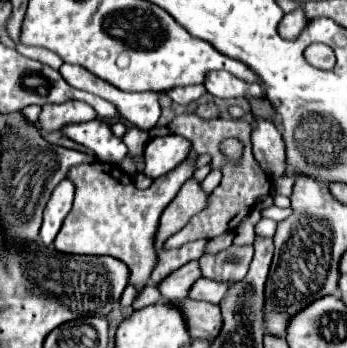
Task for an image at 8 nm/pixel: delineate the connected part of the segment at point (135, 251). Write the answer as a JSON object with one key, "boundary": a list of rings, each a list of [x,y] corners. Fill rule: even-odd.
{"boundary":[[[196,152],[190,154],[190,158],[186,162],[182,162],[180,166],[176,166],[172,172],[156,178],[152,182],[150,188],[146,190],[138,190],[132,182],[132,178],[116,164],[104,164],[104,162],[92,162],[92,164],[78,164],[72,170],[68,170],[68,180],[74,182],[74,206],[70,210],[70,214],[66,216],[62,230],[58,232],[54,246],[60,252],[66,254],[106,254],[106,256],[114,256],[118,260],[122,260],[128,268],[130,268],[130,284],[136,286],[136,290],[142,290],[146,280],[150,278],[152,268],[156,266],[156,248],[154,248],[154,234],[158,228],[158,220],[162,210],[170,204],[170,200],[178,194],[180,186],[192,178],[192,166],[196,162]]]}

